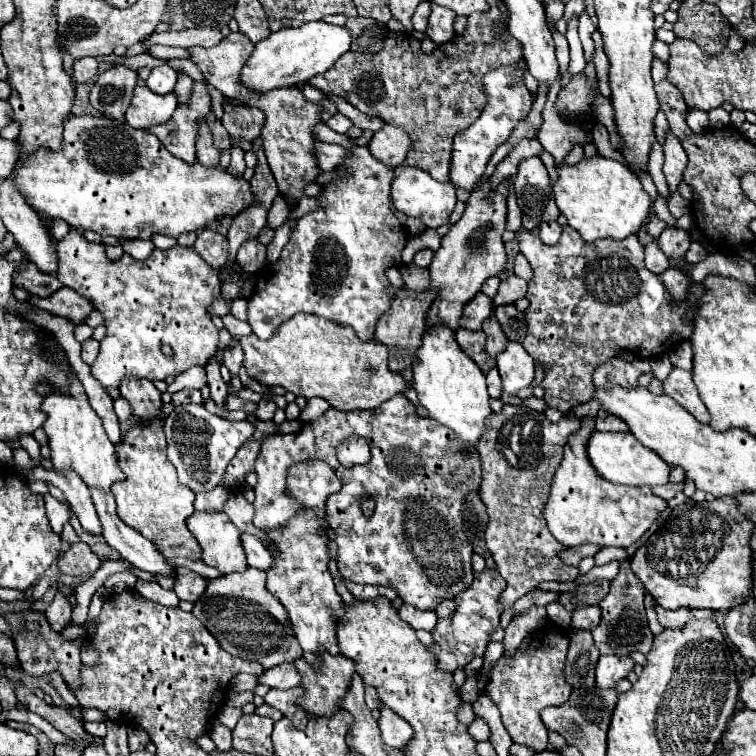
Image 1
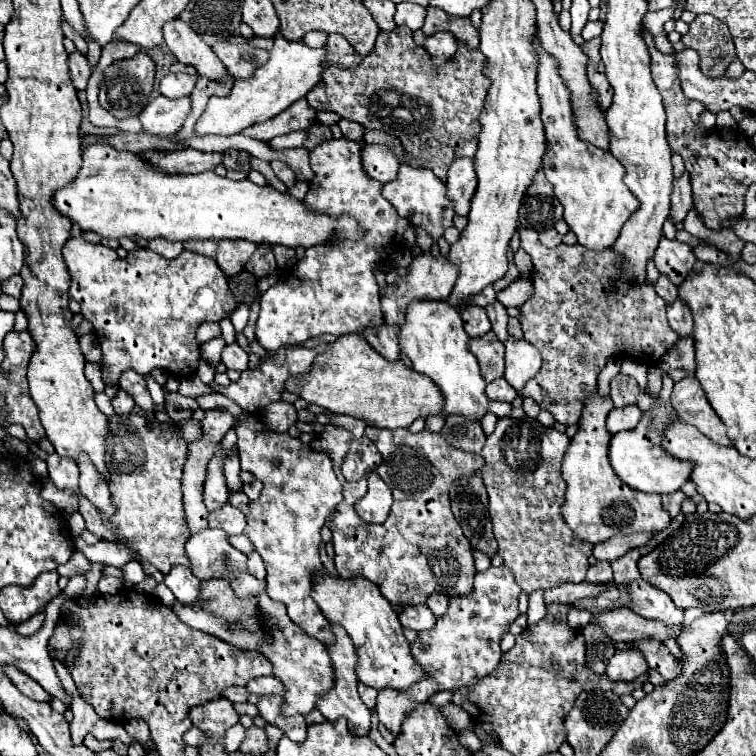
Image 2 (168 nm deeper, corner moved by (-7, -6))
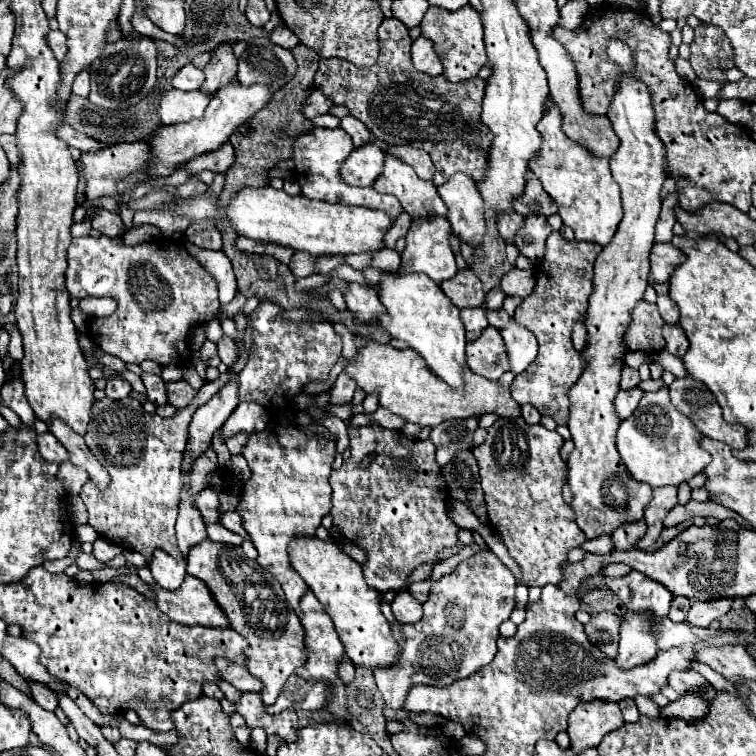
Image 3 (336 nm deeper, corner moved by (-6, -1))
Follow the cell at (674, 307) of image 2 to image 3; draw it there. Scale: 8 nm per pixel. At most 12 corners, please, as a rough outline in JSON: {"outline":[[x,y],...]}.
{"outline":[[664,325],[668,353],[684,357],[688,339],[680,325]]}

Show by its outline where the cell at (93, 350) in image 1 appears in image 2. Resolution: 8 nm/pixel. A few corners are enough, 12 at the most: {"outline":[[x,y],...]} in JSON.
{"outline":[[99,362],[85,364],[85,376],[95,390],[103,390],[101,364]]}

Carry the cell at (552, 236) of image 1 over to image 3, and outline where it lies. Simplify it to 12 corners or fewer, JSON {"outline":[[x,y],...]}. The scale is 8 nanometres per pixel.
{"outline":[[528,215],[512,243],[536,265],[552,233],[546,217]]}

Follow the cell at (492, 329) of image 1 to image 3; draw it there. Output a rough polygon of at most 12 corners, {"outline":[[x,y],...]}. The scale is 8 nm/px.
{"outline":[[494,287],[486,293],[486,309],[502,309],[504,291]]}

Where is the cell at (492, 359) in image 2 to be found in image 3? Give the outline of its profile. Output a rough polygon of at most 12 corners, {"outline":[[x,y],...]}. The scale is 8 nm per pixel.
{"outline":[[496,327],[466,345],[474,373],[498,381],[510,371]]}

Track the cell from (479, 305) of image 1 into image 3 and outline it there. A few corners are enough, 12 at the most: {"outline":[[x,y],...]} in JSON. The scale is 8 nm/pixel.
{"outline":[[484,307],[462,309],[466,341],[480,337],[488,327]]}

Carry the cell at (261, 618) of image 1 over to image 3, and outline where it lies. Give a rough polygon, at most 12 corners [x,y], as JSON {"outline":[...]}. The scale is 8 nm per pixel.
{"outline":[[136,573],[126,583],[182,625],[228,627],[208,587],[186,575],[180,591],[146,585]]}

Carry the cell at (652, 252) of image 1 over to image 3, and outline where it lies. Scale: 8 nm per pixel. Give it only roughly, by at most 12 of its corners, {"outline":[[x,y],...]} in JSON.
{"outline":[[668,295],[656,305],[664,323],[678,323],[678,307]]}

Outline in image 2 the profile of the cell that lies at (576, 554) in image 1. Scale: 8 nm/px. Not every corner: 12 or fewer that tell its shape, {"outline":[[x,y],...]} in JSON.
{"outline":[[613,536],[593,548],[597,560],[611,562],[651,536]]}

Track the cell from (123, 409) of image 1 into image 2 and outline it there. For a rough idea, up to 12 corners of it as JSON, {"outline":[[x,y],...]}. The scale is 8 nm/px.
{"outline":[[119,390],[113,408],[119,416],[127,416],[135,406],[127,392]]}

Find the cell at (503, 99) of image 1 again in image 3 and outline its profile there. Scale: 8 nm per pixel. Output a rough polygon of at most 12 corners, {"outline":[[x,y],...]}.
{"outline":[[454,175],[438,187],[452,233],[480,247],[484,201],[476,183]]}

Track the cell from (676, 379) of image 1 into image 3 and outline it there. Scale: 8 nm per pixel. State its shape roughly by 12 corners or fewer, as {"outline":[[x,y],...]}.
{"outline":[[692,377],[674,379],[672,405],[706,437],[732,449],[746,429],[724,421],[716,397]]}

